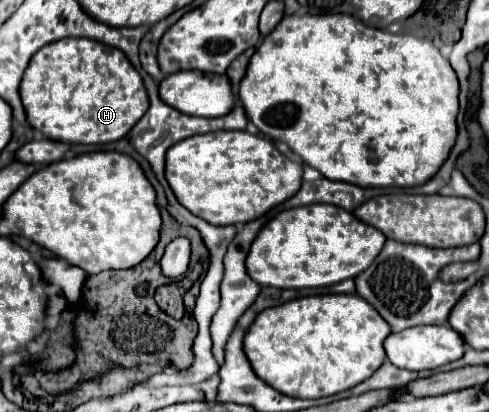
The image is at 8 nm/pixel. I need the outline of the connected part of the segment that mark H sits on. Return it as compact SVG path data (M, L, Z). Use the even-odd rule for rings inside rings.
M61 39L37 51L21 81L21 101L29 125L65 143L111 143L123 139L149 109L139 71L119 49L93 39Z

